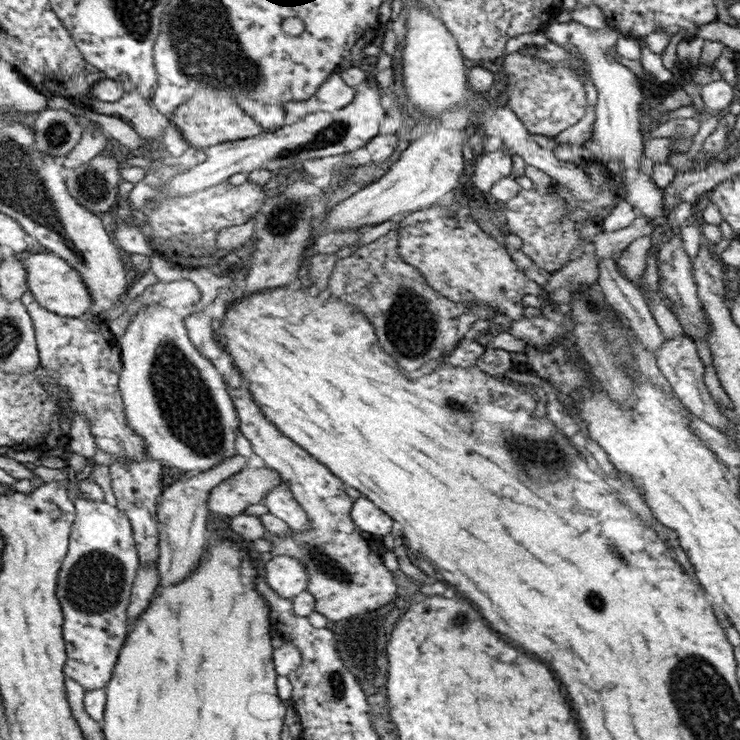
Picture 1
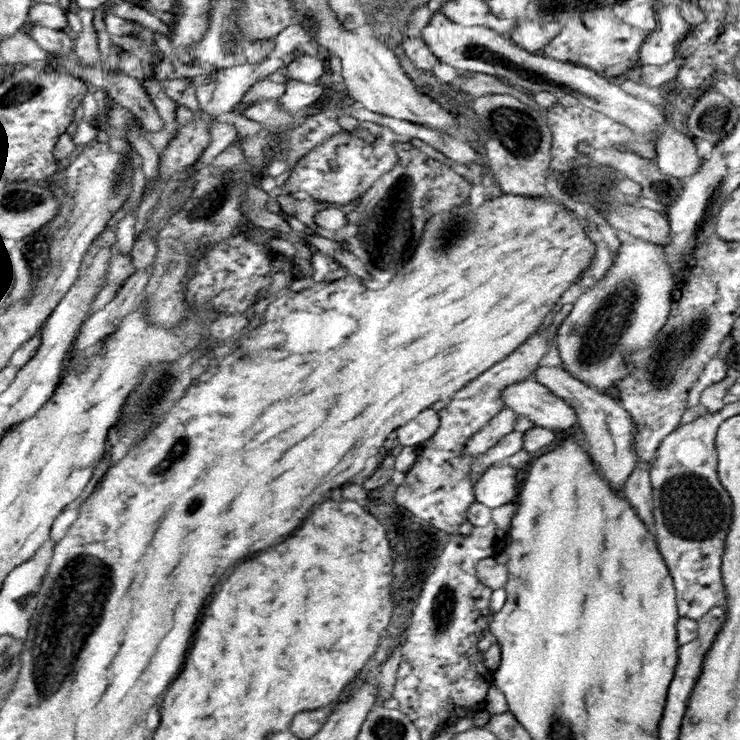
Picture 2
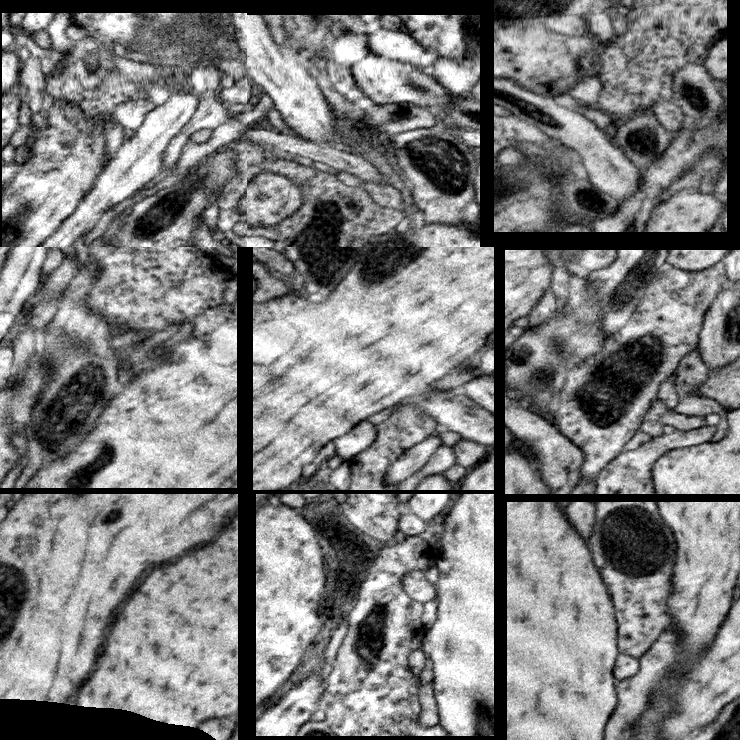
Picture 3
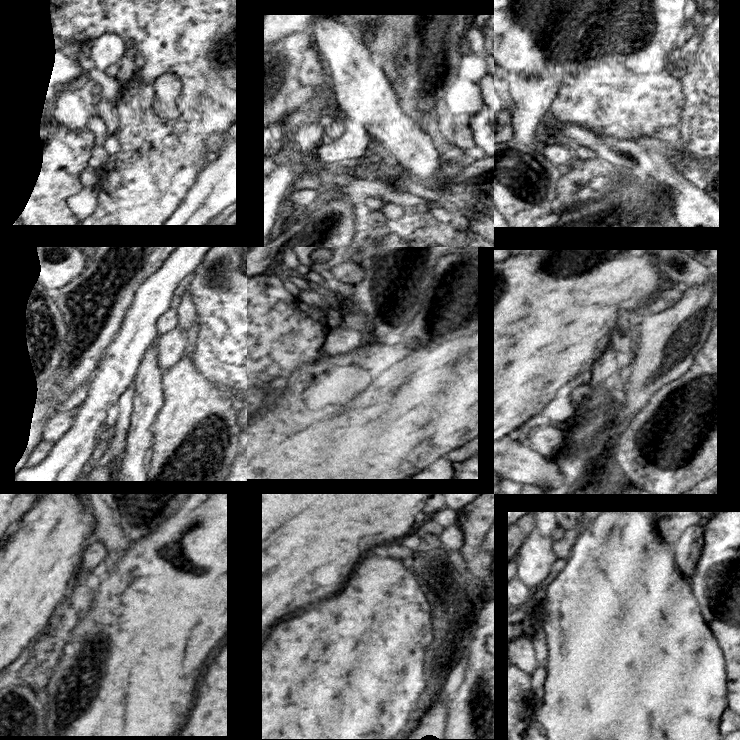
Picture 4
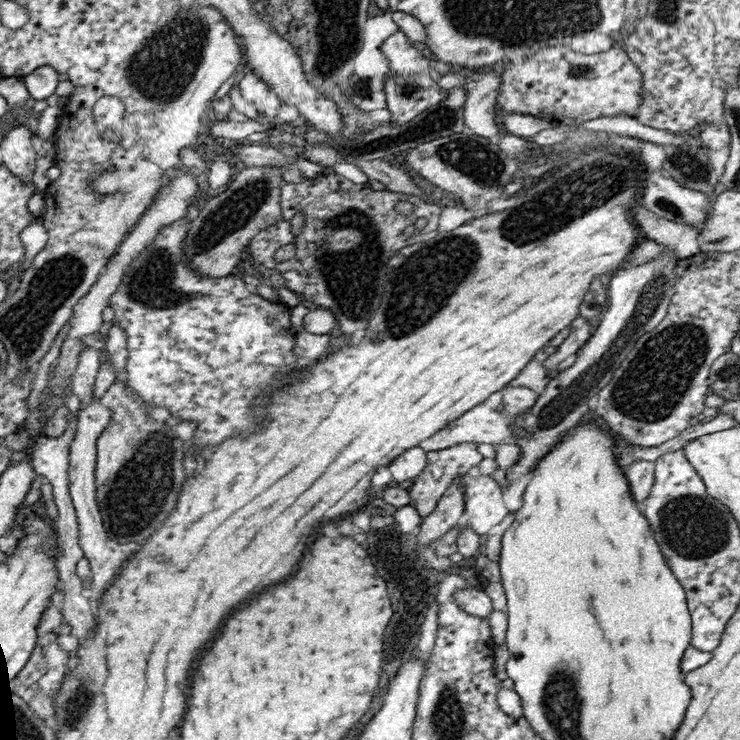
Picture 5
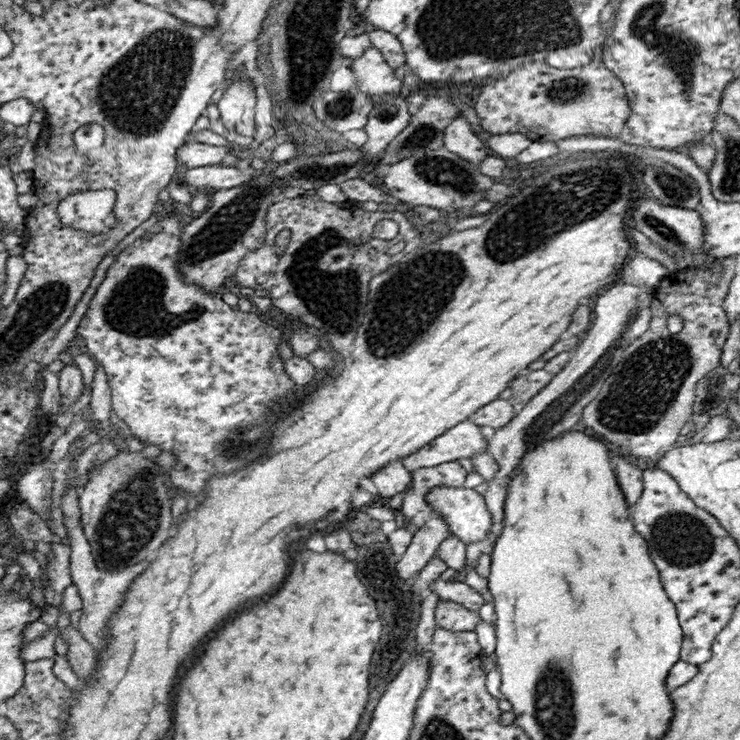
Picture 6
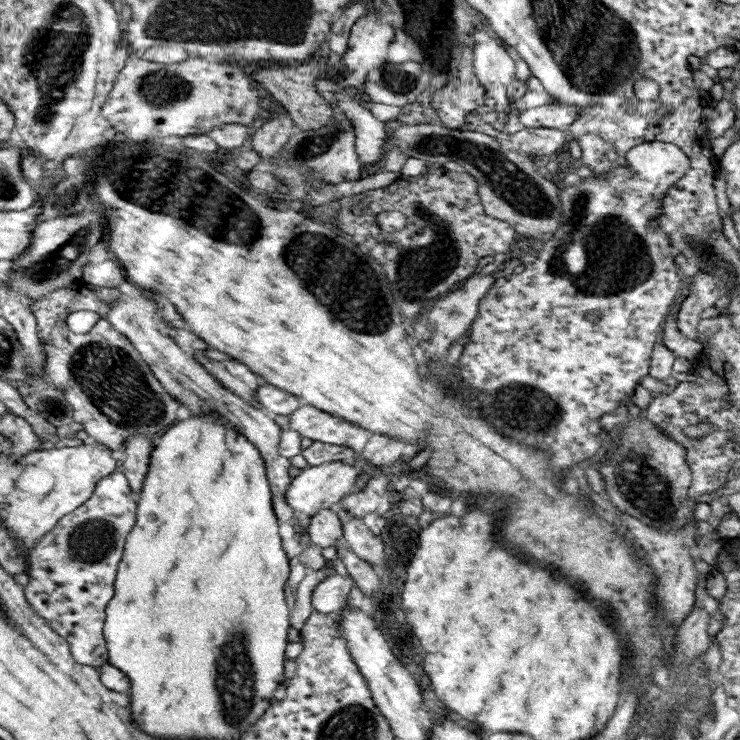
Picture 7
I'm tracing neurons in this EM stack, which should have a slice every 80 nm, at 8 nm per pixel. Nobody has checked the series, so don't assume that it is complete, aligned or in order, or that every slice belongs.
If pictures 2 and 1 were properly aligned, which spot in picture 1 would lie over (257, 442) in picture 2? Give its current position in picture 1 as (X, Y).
(532, 537)

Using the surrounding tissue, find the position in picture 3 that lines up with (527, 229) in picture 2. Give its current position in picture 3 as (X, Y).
(471, 247)

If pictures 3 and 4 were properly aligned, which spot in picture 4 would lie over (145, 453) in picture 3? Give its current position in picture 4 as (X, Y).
(270, 516)

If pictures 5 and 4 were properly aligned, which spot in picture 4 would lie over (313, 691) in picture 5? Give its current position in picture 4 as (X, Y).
(346, 703)

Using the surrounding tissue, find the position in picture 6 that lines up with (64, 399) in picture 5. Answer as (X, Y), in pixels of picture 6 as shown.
(50, 426)

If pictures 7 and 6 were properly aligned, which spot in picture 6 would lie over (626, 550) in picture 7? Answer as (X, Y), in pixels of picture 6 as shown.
(151, 594)

